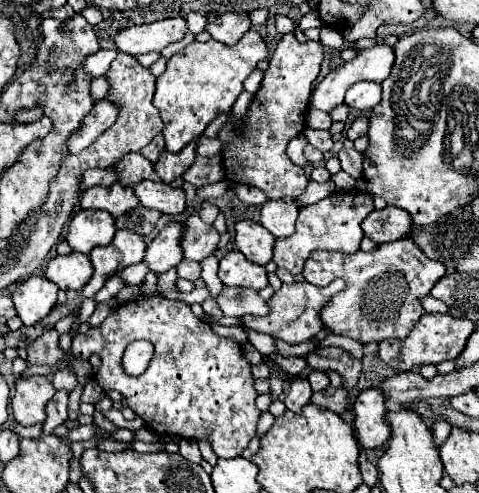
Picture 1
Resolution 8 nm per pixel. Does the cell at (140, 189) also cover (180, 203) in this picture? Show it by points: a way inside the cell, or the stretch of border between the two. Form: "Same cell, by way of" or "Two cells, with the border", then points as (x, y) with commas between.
Same cell, by way of (149, 193)

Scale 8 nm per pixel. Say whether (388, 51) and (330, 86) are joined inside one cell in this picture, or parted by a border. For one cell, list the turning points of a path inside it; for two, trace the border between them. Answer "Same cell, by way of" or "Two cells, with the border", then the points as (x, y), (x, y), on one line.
Same cell, by way of (360, 70)

